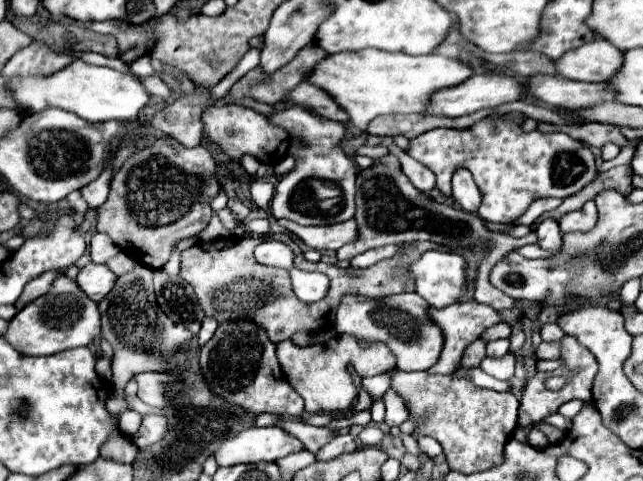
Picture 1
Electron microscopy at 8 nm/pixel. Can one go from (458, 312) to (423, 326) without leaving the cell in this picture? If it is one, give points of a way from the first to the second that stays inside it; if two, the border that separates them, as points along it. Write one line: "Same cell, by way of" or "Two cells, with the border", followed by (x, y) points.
Two cells, with the border (428, 371), (433, 365), (439, 363), (444, 343), (441, 328), (437, 327), (437, 324), (433, 323), (432, 318), (428, 316), (428, 308), (430, 306)

